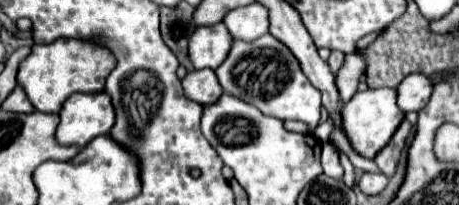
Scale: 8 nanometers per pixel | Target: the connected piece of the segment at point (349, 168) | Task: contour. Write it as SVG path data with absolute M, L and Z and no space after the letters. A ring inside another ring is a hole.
M341 153L341 165L343 165L343 169L345 169L343 183L345 183L349 189L353 189L353 187L355 187L355 169L353 169L353 165L351 165L351 161L347 159L345 153Z

